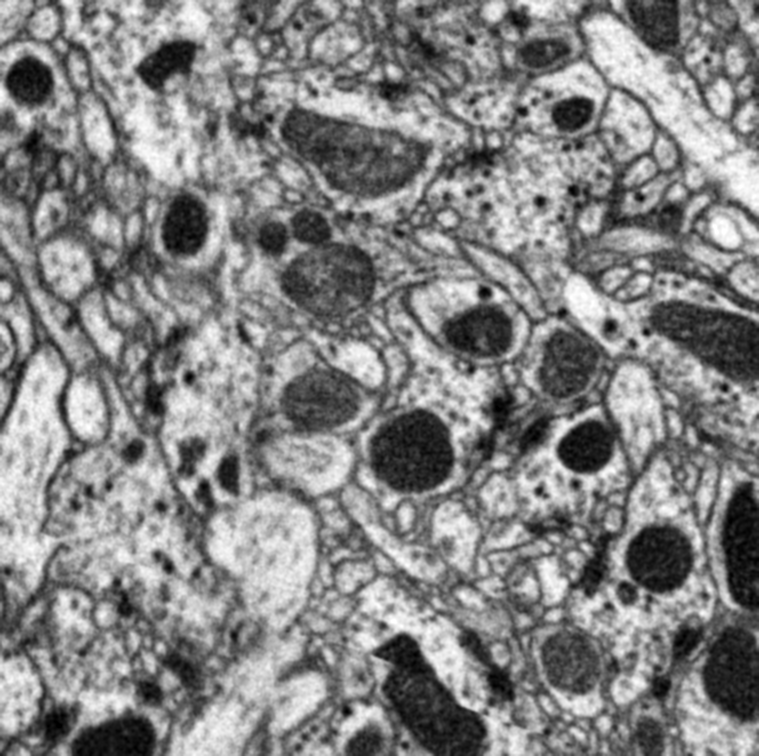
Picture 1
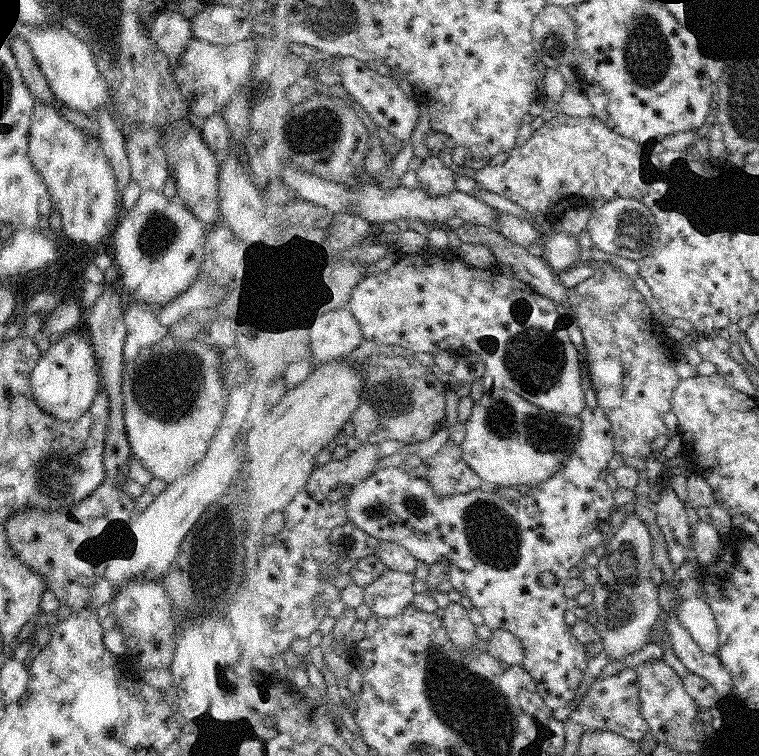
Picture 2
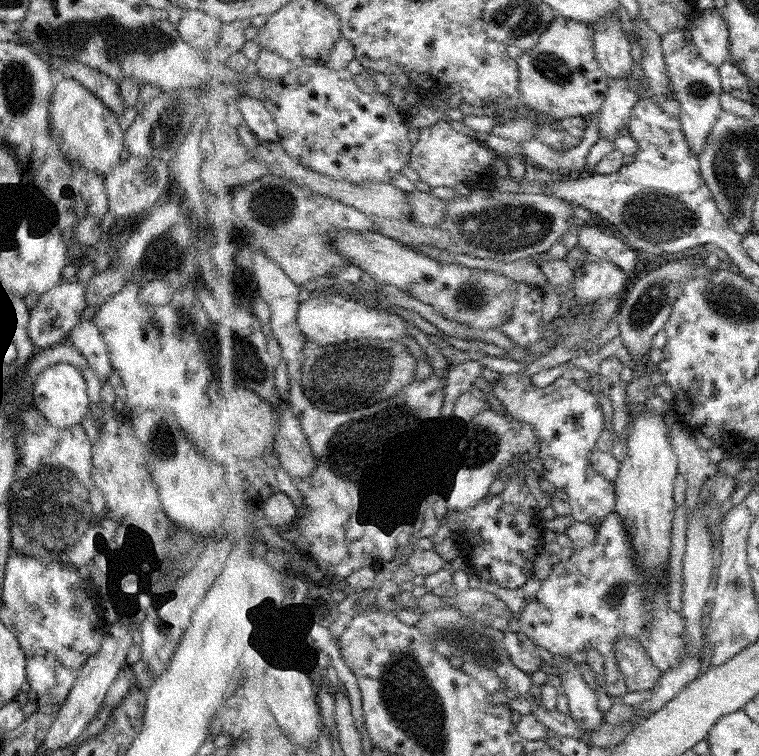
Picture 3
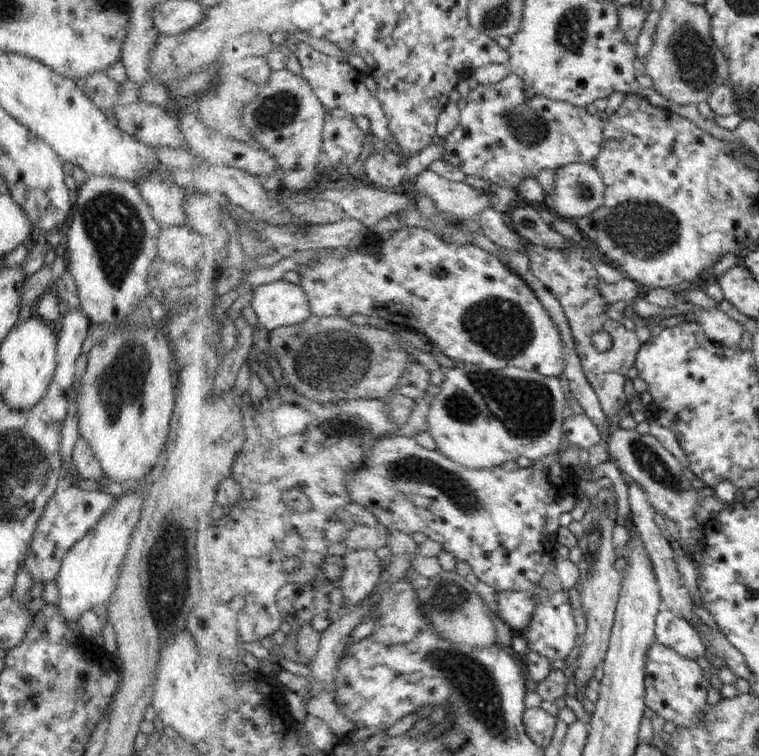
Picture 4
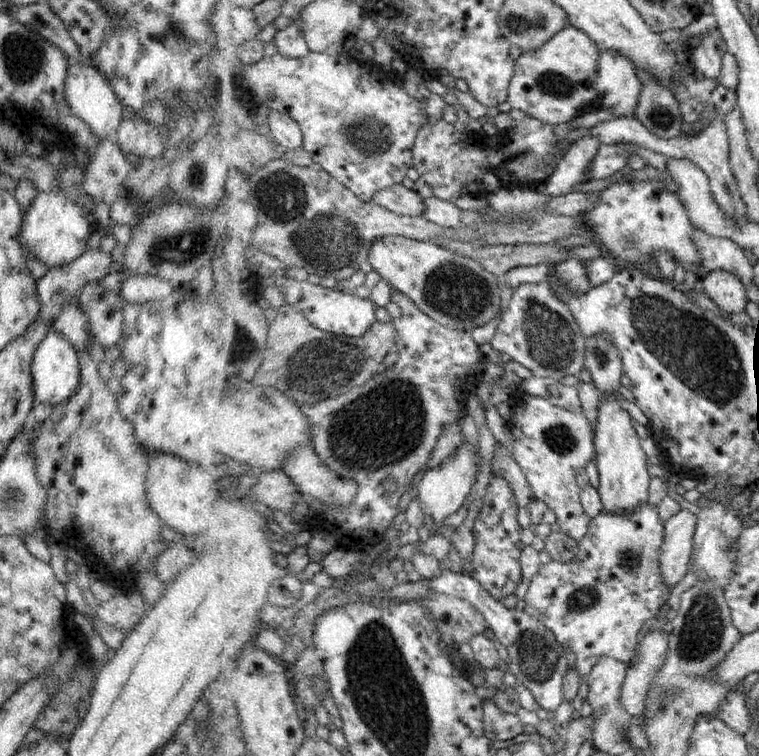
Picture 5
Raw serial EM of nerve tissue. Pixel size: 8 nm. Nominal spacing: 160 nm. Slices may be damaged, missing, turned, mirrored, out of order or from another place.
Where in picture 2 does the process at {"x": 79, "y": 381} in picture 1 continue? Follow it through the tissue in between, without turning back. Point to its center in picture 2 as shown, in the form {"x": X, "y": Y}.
{"x": 65, "y": 381}

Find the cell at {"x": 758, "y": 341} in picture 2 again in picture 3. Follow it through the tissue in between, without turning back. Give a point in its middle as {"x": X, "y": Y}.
{"x": 758, "y": 247}

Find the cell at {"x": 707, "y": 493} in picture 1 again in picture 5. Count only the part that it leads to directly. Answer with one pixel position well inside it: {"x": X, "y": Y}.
{"x": 680, "y": 531}

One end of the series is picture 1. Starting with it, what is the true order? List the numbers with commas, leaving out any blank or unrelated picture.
1, 5, 3, 4, 2

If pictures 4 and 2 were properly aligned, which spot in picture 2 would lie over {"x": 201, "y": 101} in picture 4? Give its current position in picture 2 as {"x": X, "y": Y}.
{"x": 255, "y": 115}

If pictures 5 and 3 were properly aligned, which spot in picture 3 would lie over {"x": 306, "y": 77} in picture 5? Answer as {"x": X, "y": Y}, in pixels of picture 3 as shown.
{"x": 289, "y": 80}

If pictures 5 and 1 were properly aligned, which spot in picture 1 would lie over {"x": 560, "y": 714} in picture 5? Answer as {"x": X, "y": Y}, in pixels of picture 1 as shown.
{"x": 600, "y": 725}

